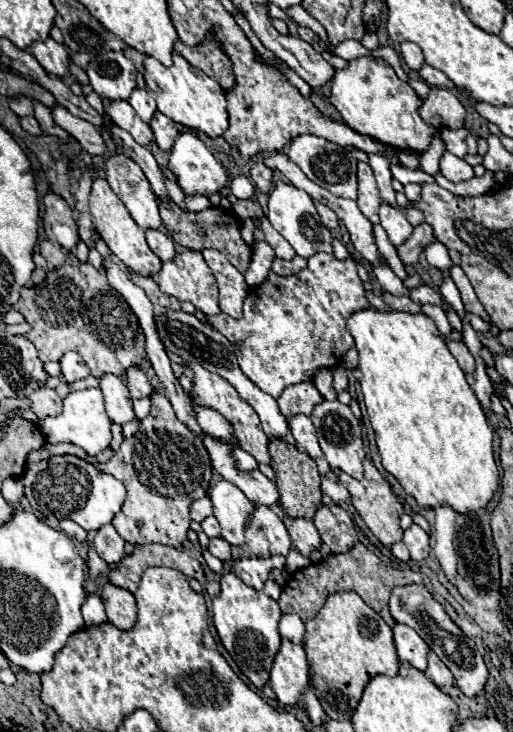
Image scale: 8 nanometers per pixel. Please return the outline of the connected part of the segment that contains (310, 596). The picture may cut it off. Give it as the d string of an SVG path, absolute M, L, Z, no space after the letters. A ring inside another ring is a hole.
M358 542L346 554L330 554L328 558L320 560L318 564L310 564L306 568L296 570L288 578L288 582L284 584L282 594L278 598L278 604L280 604L280 610L284 614L296 614L296 616L300 616L302 622L306 622L306 620L312 620L318 614L318 610L322 608L326 596L330 596L334 592L352 590L358 596L362 596L362 600L370 608L374 608L374 612L378 612L386 620L388 626L394 626L396 620L392 618L392 614L388 610L388 596L390 596L392 588L400 586L400 584L422 584L422 586L428 586L430 578L426 574L410 570L410 568L406 568L406 570L392 568L390 564L384 564L374 552L370 552L362 542Z

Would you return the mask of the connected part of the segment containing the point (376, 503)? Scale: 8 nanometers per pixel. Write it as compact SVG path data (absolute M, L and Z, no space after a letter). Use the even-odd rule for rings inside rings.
M366 460L366 478L364 480L356 480L356 478L348 476L346 472L338 472L338 478L348 488L350 496L352 496L354 508L358 510L358 514L362 516L362 520L368 524L368 528L374 532L374 536L384 546L392 546L394 542L400 542L402 540L400 516L404 512L404 506L396 498L396 494L392 492L392 486L388 484L388 480L384 476L380 476L380 472L376 470L376 466L370 460Z

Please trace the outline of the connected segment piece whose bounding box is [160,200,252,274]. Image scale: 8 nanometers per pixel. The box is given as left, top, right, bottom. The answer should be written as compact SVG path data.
M160 200L160 216L164 220L164 226L168 228L168 234L172 236L172 240L184 248L190 250L204 250L204 248L216 248L220 250L242 274L246 272L248 264L250 264L250 256L252 256L252 248L242 240L240 236L240 228L242 228L242 220L232 212L232 210L224 210L218 206L210 206L202 212L186 212L180 206L176 206L172 200L164 202Z

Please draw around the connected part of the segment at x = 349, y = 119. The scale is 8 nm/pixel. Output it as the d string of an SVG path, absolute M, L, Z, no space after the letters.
M372 56L350 60L348 68L336 70L332 78L330 100L334 108L342 114L344 122L350 124L350 128L366 136L374 136L374 140L396 150L424 152L430 146L430 140L438 134L436 128L422 124L422 118L416 112L420 96L394 74L388 62L376 60Z

